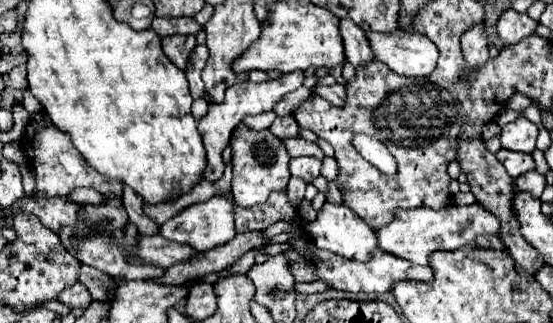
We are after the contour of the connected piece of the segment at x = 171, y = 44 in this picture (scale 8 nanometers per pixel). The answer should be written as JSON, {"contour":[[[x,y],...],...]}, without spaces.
{"contour":[[[170,35],[170,37],[162,39],[162,47],[164,47],[166,57],[182,71],[188,65],[188,57],[190,57],[194,45],[196,45],[194,35]]]}

